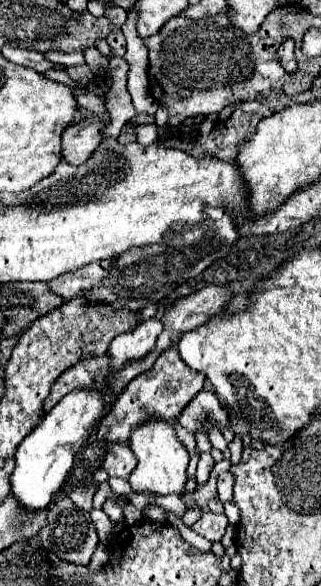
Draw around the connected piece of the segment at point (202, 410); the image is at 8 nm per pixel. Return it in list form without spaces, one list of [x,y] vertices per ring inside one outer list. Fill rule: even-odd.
[[[206,382],[204,390],[198,392],[194,396],[194,400],[182,410],[180,424],[184,428],[188,428],[190,432],[196,432],[196,430],[208,432],[212,428],[220,428],[222,430],[222,428],[228,426],[228,414],[220,406],[210,382]]]

